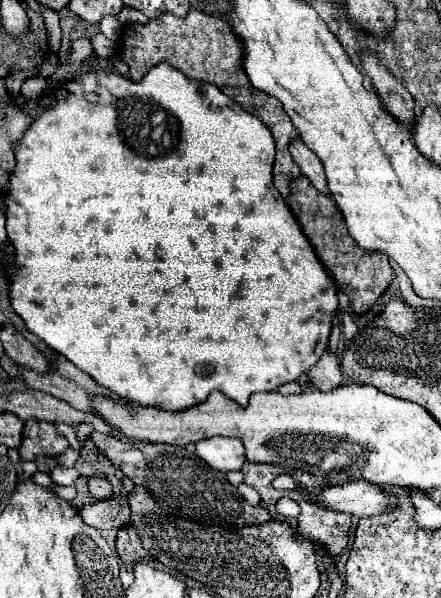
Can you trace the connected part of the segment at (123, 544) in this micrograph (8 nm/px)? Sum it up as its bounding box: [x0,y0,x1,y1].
[117,527,153,567]

